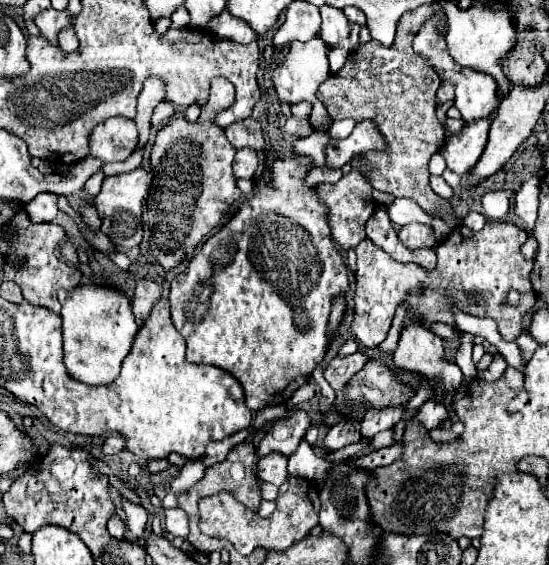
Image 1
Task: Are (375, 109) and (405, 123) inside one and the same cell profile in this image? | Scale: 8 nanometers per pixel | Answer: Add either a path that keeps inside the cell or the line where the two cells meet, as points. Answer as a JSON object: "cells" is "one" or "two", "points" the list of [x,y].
{"cells":"one","points":[[392,111]]}

